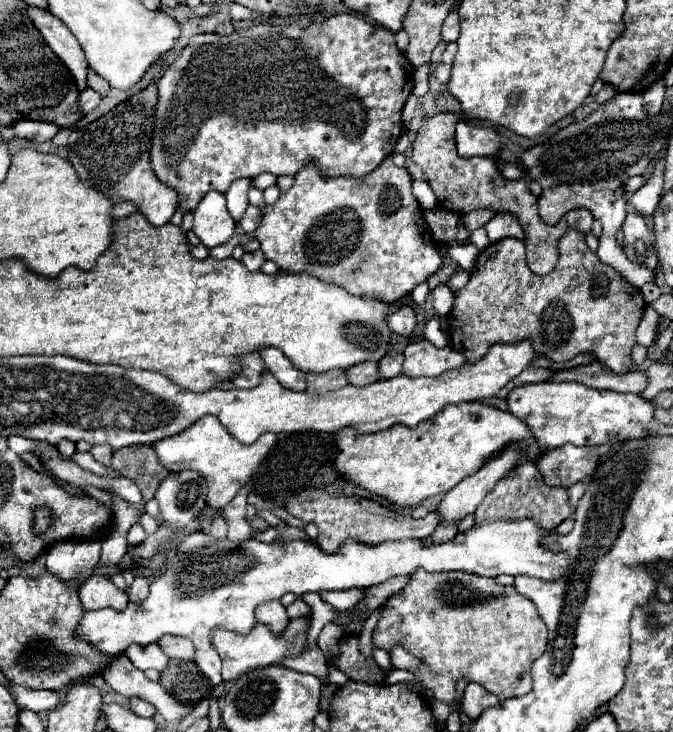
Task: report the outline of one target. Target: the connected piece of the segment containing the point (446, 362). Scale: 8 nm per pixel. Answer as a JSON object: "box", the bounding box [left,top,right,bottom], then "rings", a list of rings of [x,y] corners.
{"box":[404,340,466,376],"rings":[[[428,340],[410,342],[404,350],[404,374],[406,376],[438,376],[444,370],[458,368],[466,358],[460,356],[452,346],[436,348]]]}

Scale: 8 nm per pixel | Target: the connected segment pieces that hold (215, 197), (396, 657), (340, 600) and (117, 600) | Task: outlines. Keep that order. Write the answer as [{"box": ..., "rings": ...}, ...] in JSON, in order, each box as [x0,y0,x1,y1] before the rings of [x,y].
[{"box":[192,192,236,248],"rings":[[[208,192],[194,210],[192,232],[206,248],[216,248],[230,240],[236,222],[226,208],[226,198],[220,192]]]},{"box":[390,648,418,670],"rings":[[[392,648],[390,660],[392,660],[392,664],[394,664],[396,668],[402,668],[402,670],[410,670],[410,668],[414,668],[414,664],[418,664],[418,662],[414,660],[414,656],[408,654],[408,652],[404,652],[402,648]]]},{"box":[320,588,362,610],"rings":[[[354,588],[354,590],[340,590],[340,592],[322,592],[320,598],[338,610],[346,610],[362,600],[362,590]]]},{"box":[80,576,128,610],"rings":[[[90,576],[80,588],[80,602],[86,610],[124,610],[128,604],[128,596],[122,590],[118,590],[110,578]]]}]

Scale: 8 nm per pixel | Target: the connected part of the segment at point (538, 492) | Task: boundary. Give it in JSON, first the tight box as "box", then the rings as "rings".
{"box":[474,464,574,530],"rings":[[[524,464],[524,478],[520,476],[508,476],[502,478],[492,492],[484,498],[480,508],[474,514],[474,526],[480,526],[484,522],[492,520],[536,520],[542,528],[554,530],[562,520],[570,518],[574,514],[570,500],[568,500],[568,488],[552,488],[542,480],[542,474],[536,470],[534,464]]]}

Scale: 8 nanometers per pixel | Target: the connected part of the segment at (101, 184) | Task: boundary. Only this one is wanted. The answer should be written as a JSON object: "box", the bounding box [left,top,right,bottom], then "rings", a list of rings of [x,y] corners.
{"box":[68,82,178,226],"rings":[[[150,82],[144,90],[132,94],[84,130],[72,130],[68,140],[68,160],[78,172],[80,180],[112,200],[130,200],[154,226],[170,222],[178,208],[176,190],[156,178],[150,166],[150,146],[156,124],[158,86]]]}

